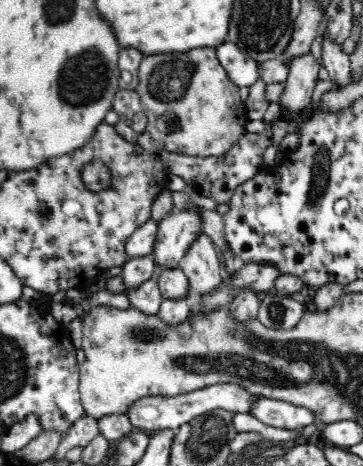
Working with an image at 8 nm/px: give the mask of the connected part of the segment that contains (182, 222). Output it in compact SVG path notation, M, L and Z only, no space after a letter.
M180 212L176 216L165 216L157 225L157 238L153 249L155 265L164 270L176 270L190 246L202 232L201 214Z

